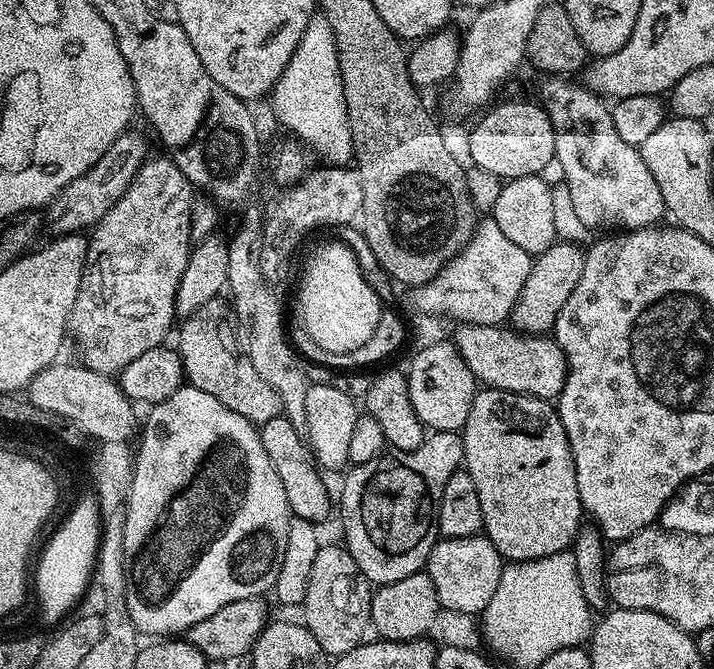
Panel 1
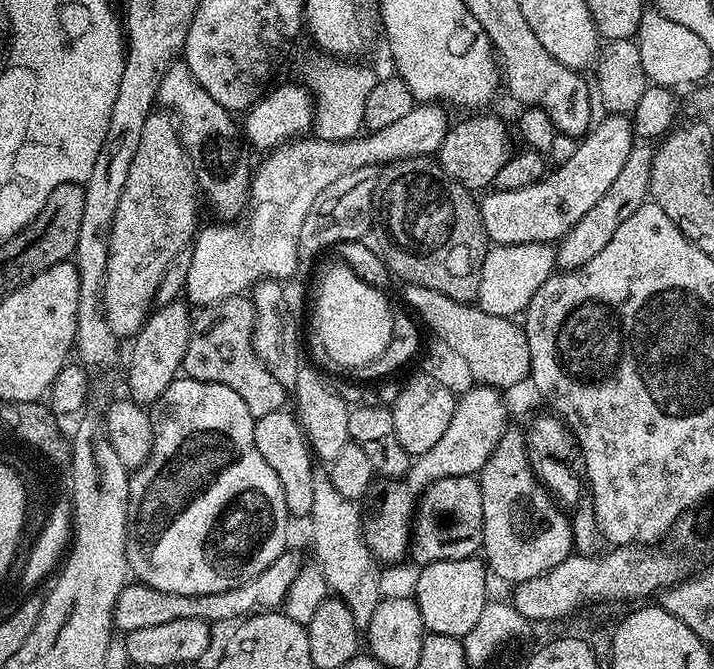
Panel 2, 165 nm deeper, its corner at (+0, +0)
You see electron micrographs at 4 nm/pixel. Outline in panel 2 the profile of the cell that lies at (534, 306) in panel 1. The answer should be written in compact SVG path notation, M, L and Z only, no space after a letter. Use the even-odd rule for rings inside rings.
M633 143L630 158L626 158L618 178L614 178L610 190L606 190L606 194L602 194L602 198L598 198L598 202L594 202L594 206L590 206L590 211L582 214L582 218L578 218L575 226L558 241L557 269L571 270L586 266L586 262L590 262L590 258L594 258L594 254L598 254L598 250L603 250L606 242L610 242L610 238L614 238L618 226L622 226L622 222L626 222L626 218L630 218L630 214L634 214L634 210L638 210L646 203L650 196L648 187L650 186L653 153L653 149L647 143Z

